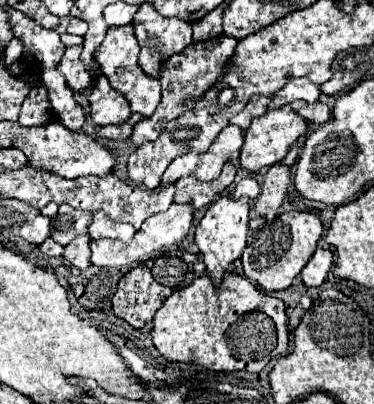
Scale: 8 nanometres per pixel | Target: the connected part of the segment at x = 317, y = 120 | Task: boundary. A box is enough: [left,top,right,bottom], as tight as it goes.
[290,101,330,127]

